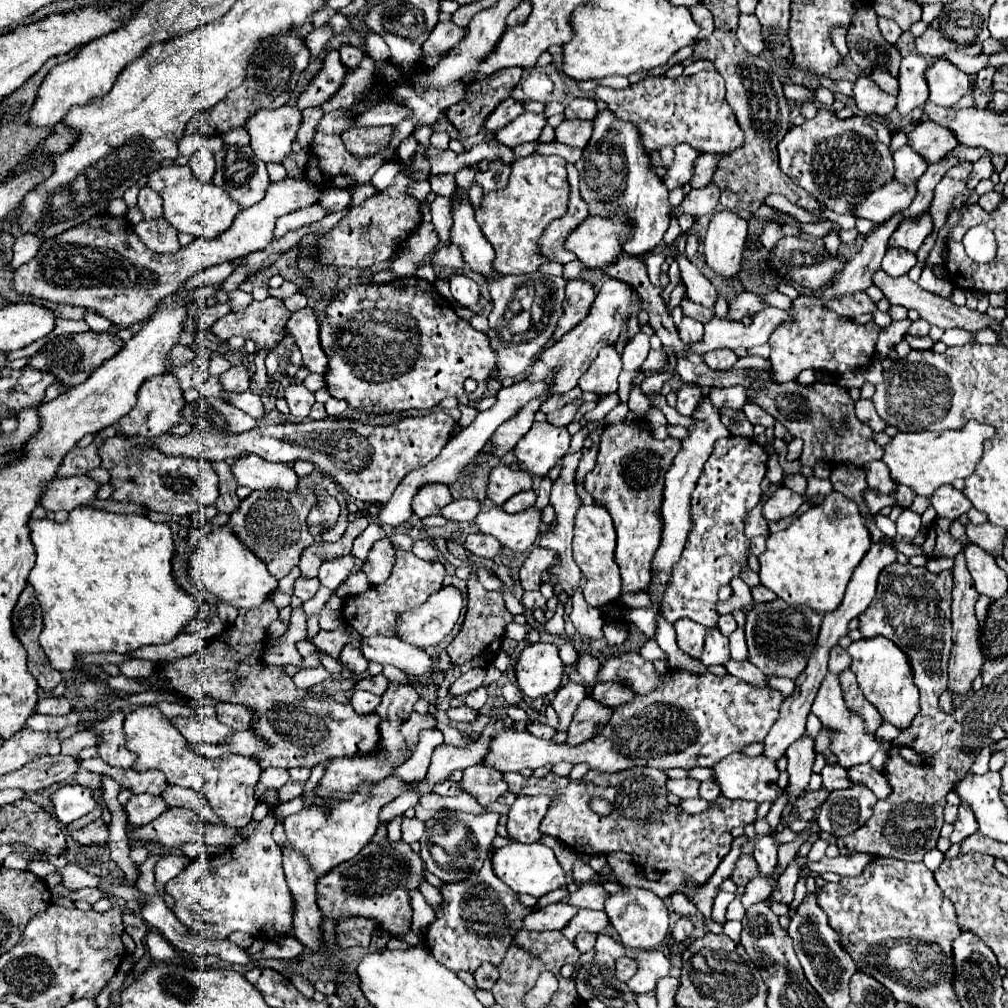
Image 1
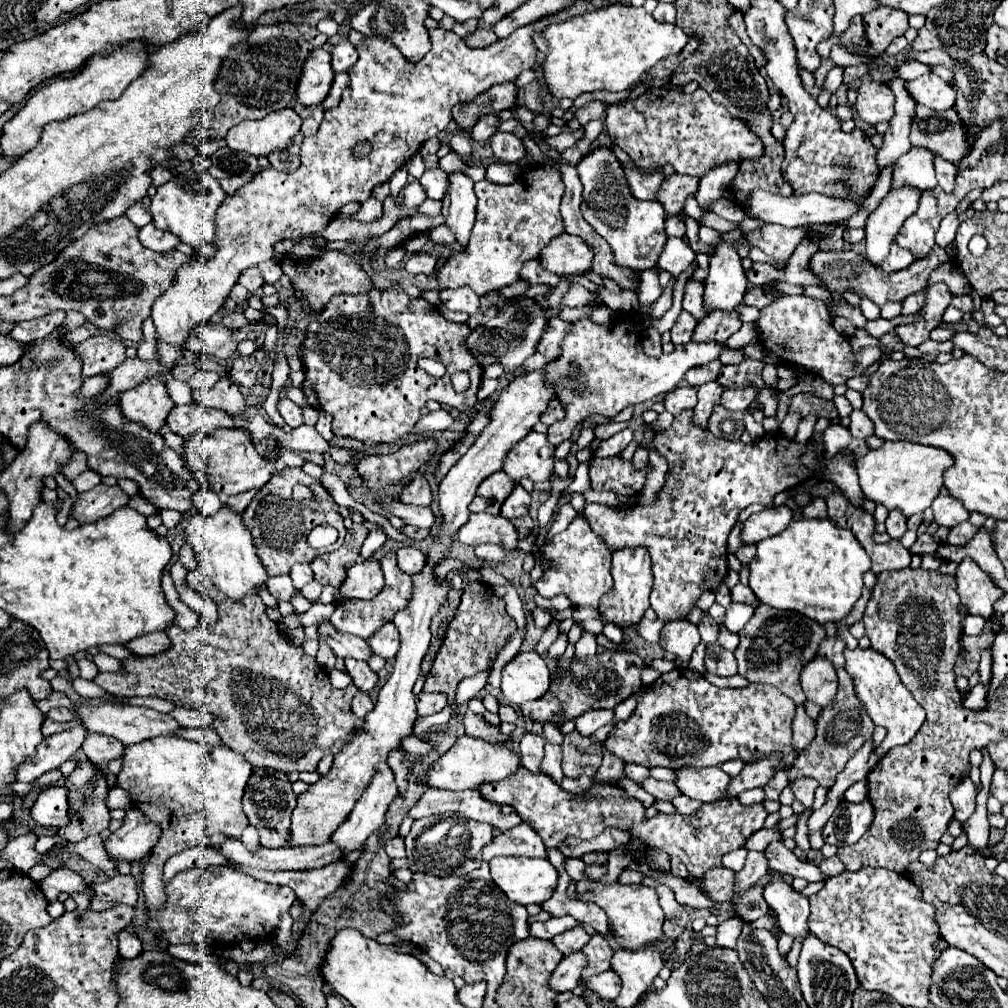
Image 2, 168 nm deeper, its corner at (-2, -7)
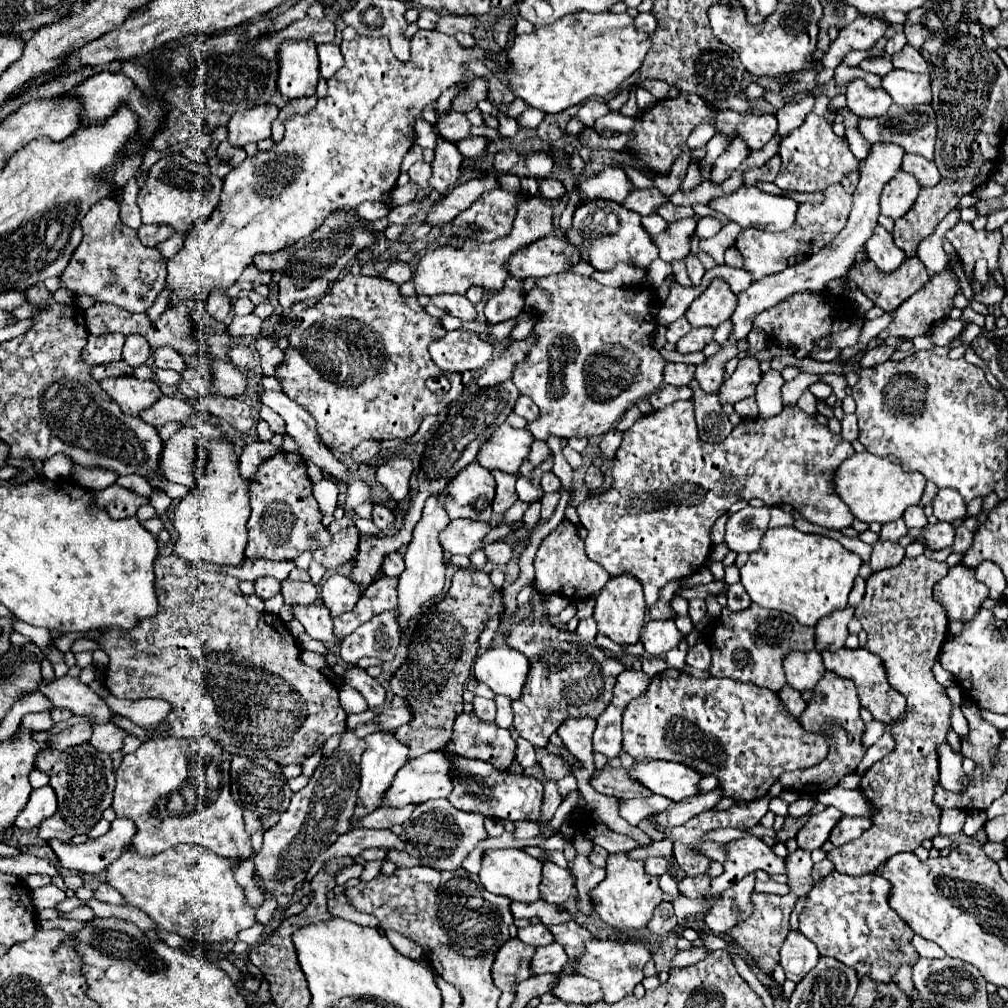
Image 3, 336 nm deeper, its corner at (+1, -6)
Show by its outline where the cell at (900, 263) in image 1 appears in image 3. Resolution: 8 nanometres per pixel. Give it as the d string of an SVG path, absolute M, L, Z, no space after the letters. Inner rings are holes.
M881 225L875 227L873 237L865 243L865 251L867 251L869 259L885 273L895 271L905 261L903 251L899 247L895 247L891 233Z

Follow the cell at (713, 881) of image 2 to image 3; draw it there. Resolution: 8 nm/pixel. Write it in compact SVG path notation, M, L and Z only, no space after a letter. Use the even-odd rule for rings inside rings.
M707 873L697 875L697 877L683 877L677 887L679 887L681 895L685 895L689 899L699 899L699 897L705 897L707 891L711 889L711 877Z

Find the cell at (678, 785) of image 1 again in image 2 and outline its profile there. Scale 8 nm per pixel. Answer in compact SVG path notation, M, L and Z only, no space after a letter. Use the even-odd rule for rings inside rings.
M646 778L646 780L638 782L638 784L658 800L672 800L672 798L680 796L678 788L674 788L672 782L660 782L660 780L654 780L654 778Z

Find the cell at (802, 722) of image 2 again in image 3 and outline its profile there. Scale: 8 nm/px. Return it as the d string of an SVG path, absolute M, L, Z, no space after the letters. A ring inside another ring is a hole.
M783 687L781 691L779 691L779 697L781 697L781 701L785 703L785 707L787 707L787 711L795 717L795 719L799 719L801 715L803 715L803 709L807 707L807 703L803 701L803 697L801 697L801 693L799 691L795 691L793 687Z

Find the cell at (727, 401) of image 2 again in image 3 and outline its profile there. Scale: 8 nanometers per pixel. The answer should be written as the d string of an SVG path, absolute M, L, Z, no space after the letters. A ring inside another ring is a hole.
M743 357L733 371L733 375L723 383L719 389L721 403L735 405L737 401L743 401L747 397L755 395L755 387L761 381L761 369L759 361L755 357Z

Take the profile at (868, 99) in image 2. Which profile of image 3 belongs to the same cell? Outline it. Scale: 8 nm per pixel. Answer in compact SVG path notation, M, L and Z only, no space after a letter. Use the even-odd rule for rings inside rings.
M853 79L845 91L847 107L857 117L879 117L887 113L893 99L883 89L873 89L863 79Z

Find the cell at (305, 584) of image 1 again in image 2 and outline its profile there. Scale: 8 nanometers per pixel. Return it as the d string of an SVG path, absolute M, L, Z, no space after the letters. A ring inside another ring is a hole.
M274 576L266 580L266 588L268 592L276 598L276 600L290 600L290 596L296 592L292 586L290 576Z

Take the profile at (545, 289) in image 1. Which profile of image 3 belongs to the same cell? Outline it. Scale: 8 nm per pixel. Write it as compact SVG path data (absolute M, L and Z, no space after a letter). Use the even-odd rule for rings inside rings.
M457 329L457 331L449 331L443 339L437 339L429 345L429 353L431 359L435 361L435 365L441 371L479 371L483 369L491 359L493 359L493 343L489 339L483 339L479 333L475 331L467 331L467 329Z

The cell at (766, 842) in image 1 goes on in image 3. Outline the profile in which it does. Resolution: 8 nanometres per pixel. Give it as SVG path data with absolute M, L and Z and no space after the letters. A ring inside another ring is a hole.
M789 931L781 947L781 965L785 969L787 979L799 983L815 967L817 959L817 947L807 937L803 937L801 931Z

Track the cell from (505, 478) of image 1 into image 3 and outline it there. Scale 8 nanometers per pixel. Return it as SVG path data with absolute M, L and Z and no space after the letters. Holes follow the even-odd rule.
M471 463L465 467L447 487L445 493L449 495L445 499L445 509L451 519L475 519L475 521L489 521L491 519L491 503L495 499L495 477L485 467L479 467L479 463Z

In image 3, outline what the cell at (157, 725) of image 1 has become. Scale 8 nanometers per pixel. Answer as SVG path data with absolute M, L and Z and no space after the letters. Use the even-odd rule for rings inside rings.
M211 737L151 739L145 741L137 751L125 755L121 767L115 771L117 787L111 807L115 809L117 817L129 817L137 823L137 833L133 839L135 851L139 851L143 857L153 857L179 843L193 843L223 857L251 857L253 849L249 835L243 829L243 811L237 807L231 795L229 767L231 755Z

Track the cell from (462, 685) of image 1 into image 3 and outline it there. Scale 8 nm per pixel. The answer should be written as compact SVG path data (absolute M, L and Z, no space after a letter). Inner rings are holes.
M381 707L379 711L379 725L377 725L377 731L391 731L391 729L397 729L399 725L405 725L409 723L409 719L415 717L415 711L409 709L409 707Z

